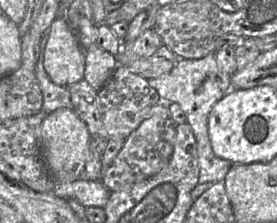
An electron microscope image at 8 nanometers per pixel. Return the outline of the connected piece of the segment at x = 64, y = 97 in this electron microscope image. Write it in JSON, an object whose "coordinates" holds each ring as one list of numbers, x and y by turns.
{"coordinates":[[49,29,44,31,36,64,36,77,43,96,42,110,50,113,60,108,71,108,70,92,67,87,51,81,44,68,44,54,49,37]]}

